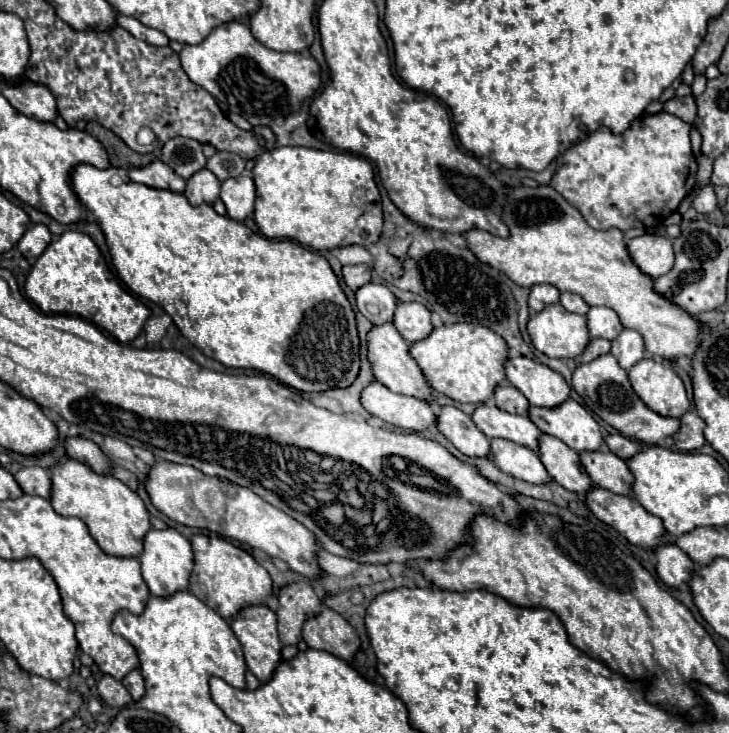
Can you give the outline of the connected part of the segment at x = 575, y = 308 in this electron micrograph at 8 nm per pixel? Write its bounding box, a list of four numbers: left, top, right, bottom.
[560,293,590,315]

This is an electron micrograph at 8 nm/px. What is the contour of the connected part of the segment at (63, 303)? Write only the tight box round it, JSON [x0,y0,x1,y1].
[24,229,150,343]

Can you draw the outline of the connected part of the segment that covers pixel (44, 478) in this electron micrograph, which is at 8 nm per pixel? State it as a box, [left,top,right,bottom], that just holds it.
[14,467,50,499]

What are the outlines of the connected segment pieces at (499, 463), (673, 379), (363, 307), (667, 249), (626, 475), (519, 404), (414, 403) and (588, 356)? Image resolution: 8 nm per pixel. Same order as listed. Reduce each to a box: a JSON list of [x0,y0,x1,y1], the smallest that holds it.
[[490,439,550,483],[628,359,688,417],[356,283,398,325],[626,233,674,279],[580,451,634,495],[494,383,528,415],[360,381,436,431],[580,339,612,363]]

